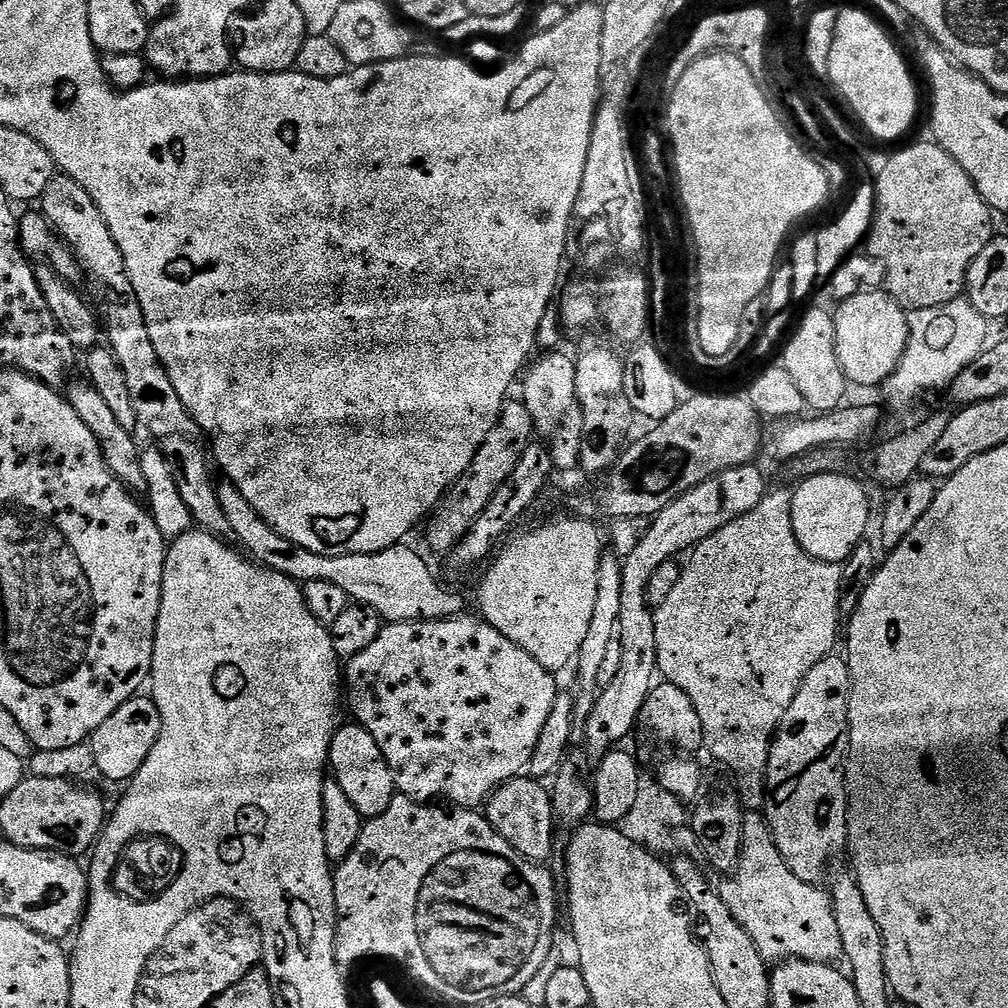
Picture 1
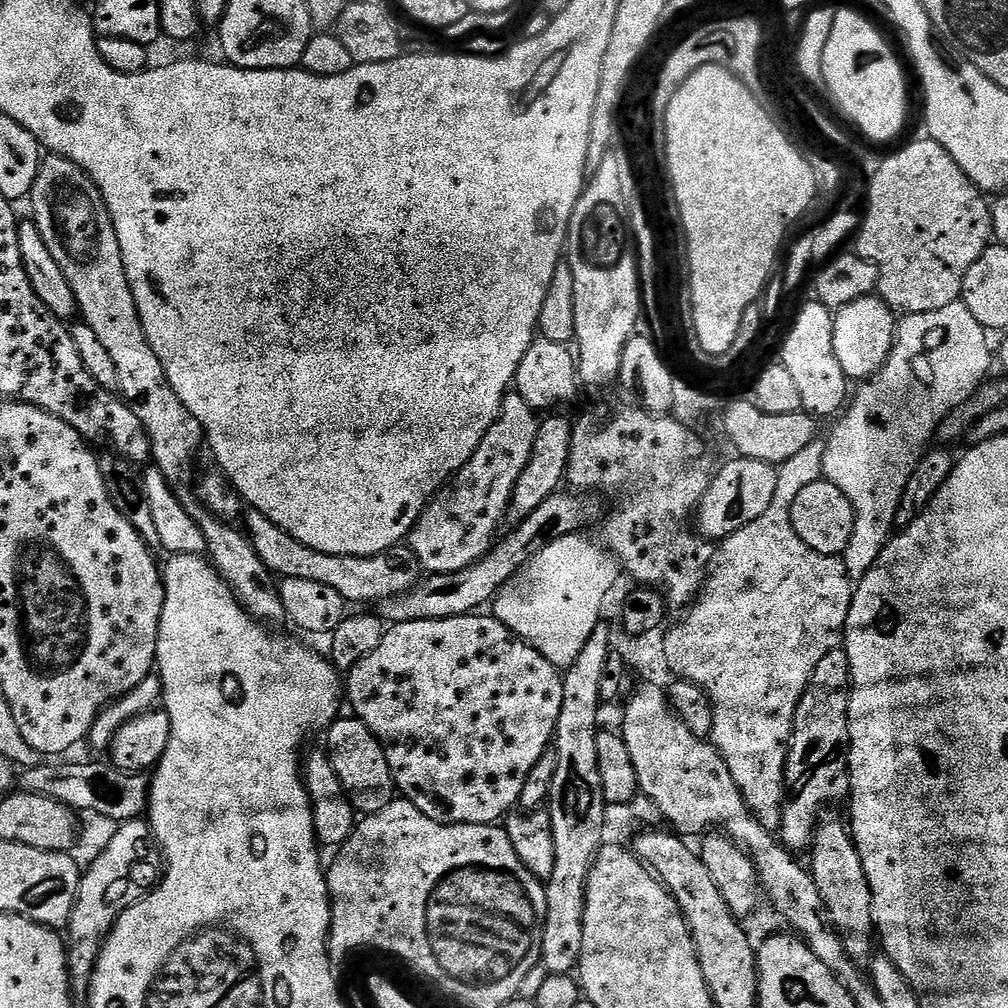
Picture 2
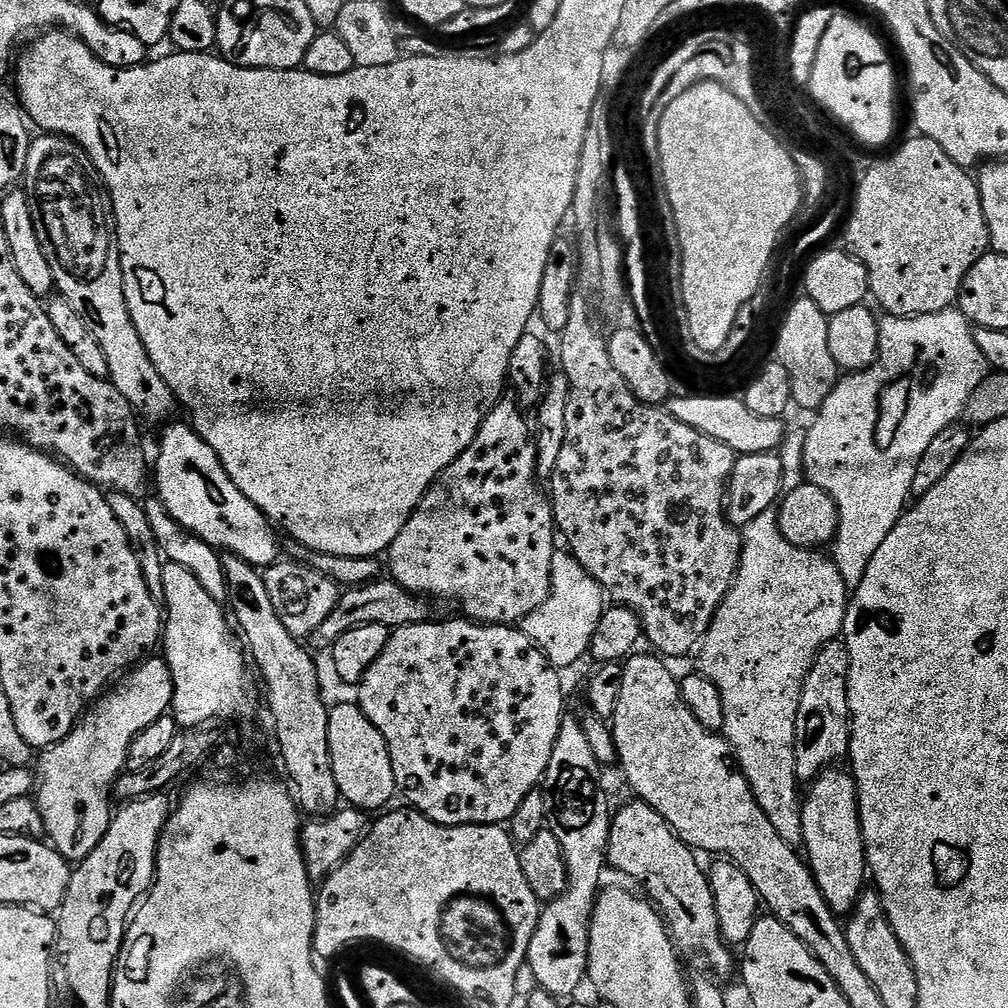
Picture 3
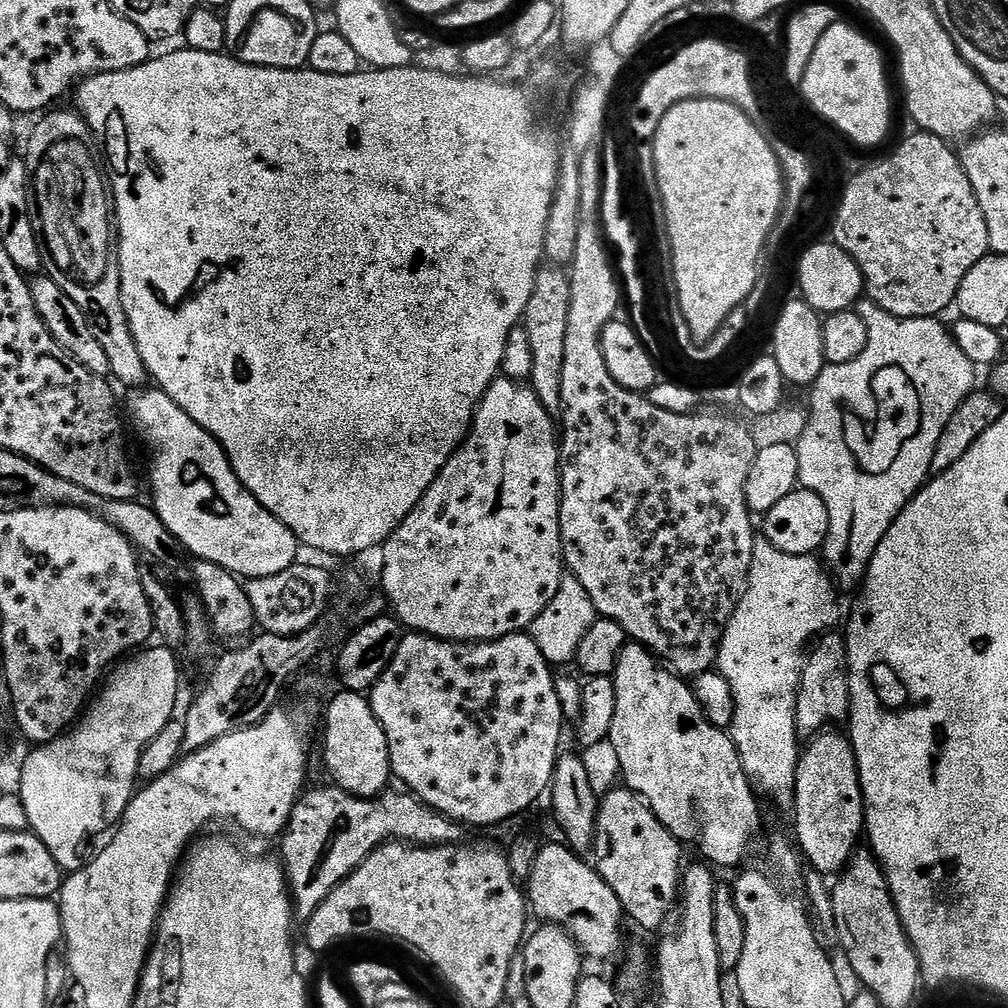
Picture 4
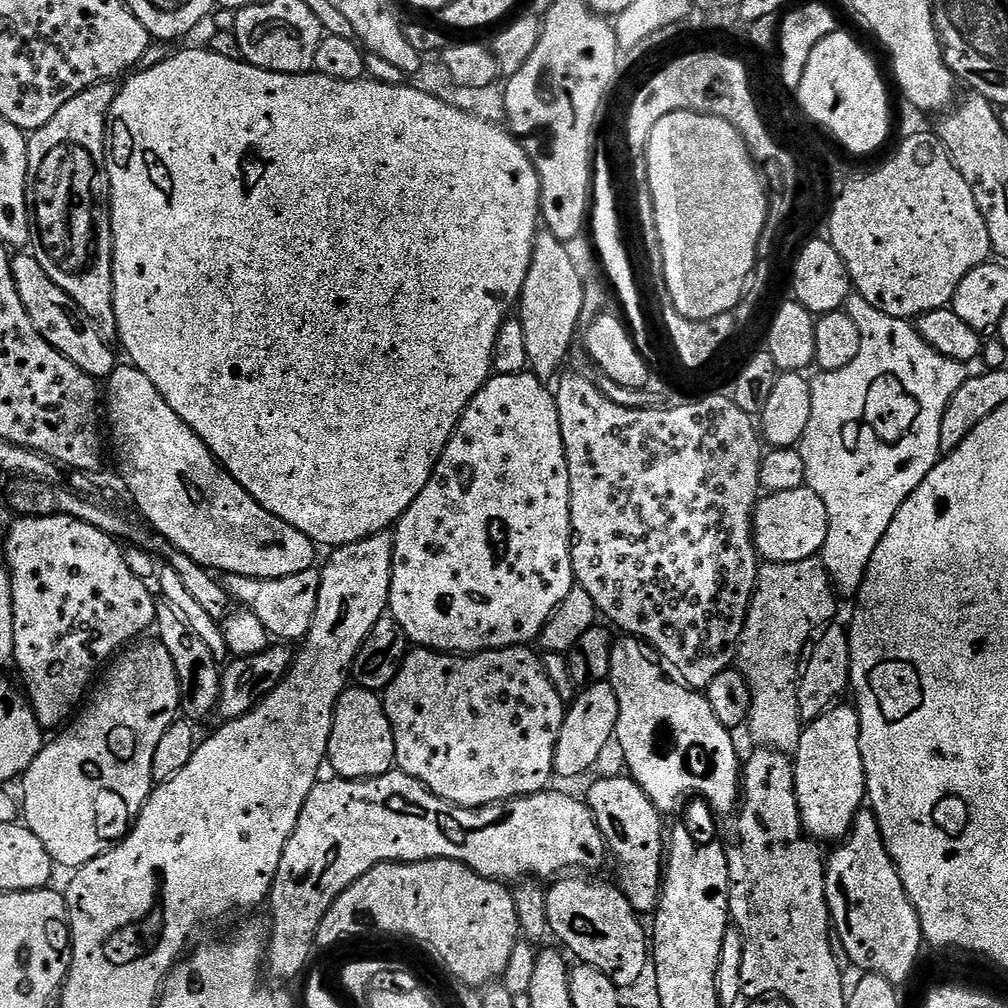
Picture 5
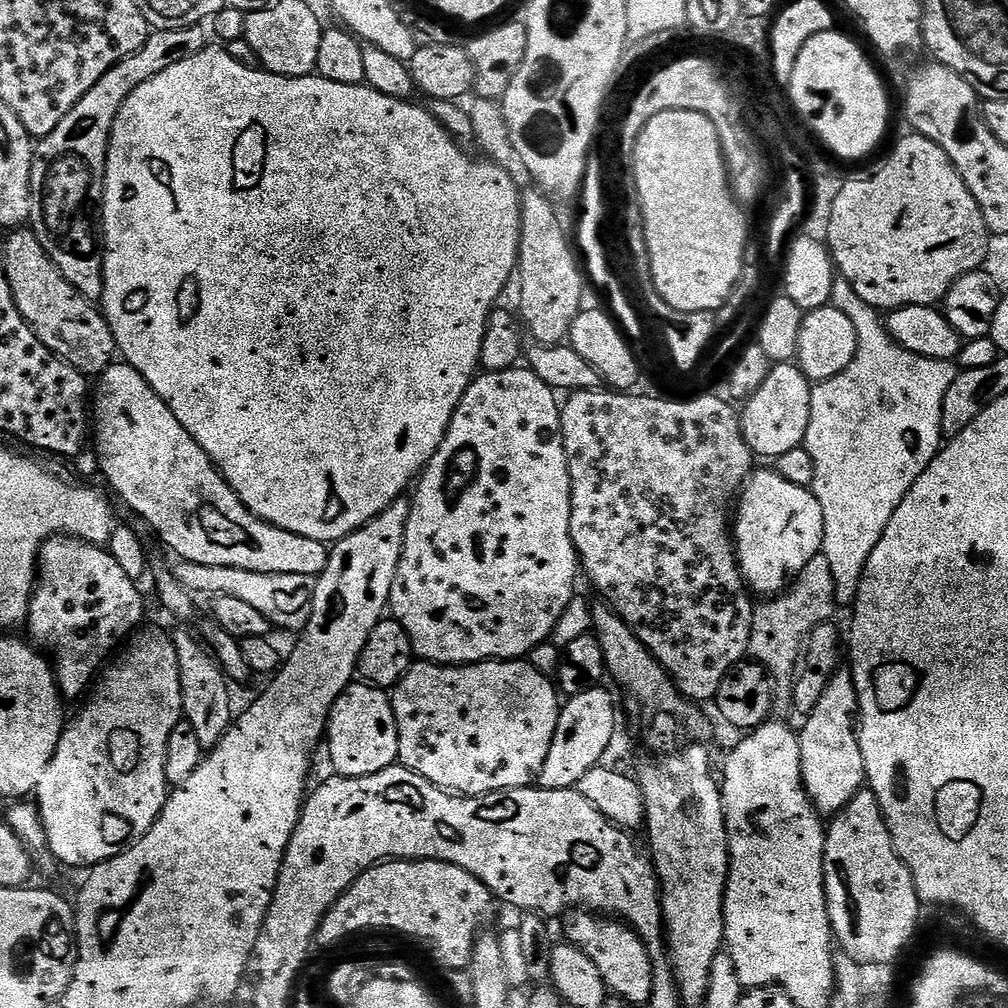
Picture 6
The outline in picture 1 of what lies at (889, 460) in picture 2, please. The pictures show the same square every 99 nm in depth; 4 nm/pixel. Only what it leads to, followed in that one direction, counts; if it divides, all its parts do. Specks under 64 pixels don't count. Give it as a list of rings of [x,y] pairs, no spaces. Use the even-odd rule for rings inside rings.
[[[967,298],[952,300],[949,304],[933,308],[918,308],[911,313],[908,322],[908,345],[900,359],[896,372],[882,385],[884,396],[892,408],[908,408],[927,392],[947,389],[970,362],[981,354],[982,343],[988,336],[990,322]]]

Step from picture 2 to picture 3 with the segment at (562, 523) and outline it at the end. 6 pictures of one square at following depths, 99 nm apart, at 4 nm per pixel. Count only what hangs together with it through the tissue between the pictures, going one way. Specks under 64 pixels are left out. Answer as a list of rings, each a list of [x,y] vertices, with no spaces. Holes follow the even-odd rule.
[[[377,578],[368,584],[360,584],[357,588],[341,591],[340,599],[336,601],[334,610],[318,630],[314,630],[310,637],[313,649],[324,648],[330,650],[346,630],[354,630],[354,626],[386,626],[395,630],[407,624],[427,624],[433,619],[432,608],[427,599],[416,593],[406,590],[391,578]]]

